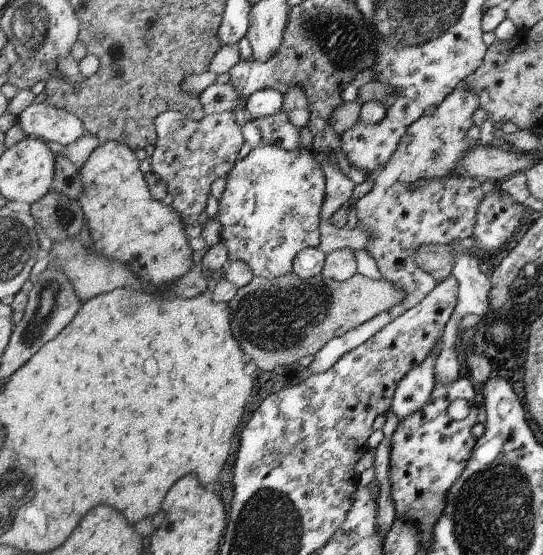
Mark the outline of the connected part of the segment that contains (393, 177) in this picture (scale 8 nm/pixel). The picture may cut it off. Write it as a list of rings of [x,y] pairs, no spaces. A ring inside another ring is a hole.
[[[467,83],[457,86],[456,90],[449,95],[435,110],[432,116],[422,116],[413,123],[405,134],[399,148],[393,154],[390,162],[374,178],[374,186],[370,192],[360,198],[355,206],[355,214],[358,218],[357,233],[370,236],[366,244],[366,250],[377,262],[379,272],[386,281],[389,281],[396,289],[404,292],[402,299],[389,310],[380,312],[379,315],[365,321],[344,335],[331,339],[324,347],[316,352],[315,360],[309,365],[310,373],[322,373],[331,368],[342,356],[354,348],[372,338],[376,332],[397,319],[410,308],[416,307],[421,300],[425,299],[435,289],[435,278],[425,272],[414,259],[413,254],[423,245],[451,245],[454,241],[468,242],[476,230],[478,209],[483,201],[483,190],[457,190],[459,182],[463,180],[459,176],[451,176],[460,170],[460,160],[464,159],[469,152],[471,139],[467,136],[467,130],[473,126],[471,118],[473,112],[480,108],[480,98],[475,89],[471,89]],[[424,181],[422,185],[417,185]]]

